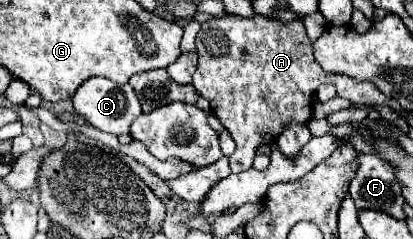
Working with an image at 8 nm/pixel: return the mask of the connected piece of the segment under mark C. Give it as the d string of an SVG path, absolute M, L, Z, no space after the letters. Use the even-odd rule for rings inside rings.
M91 77L85 83L81 83L81 87L71 97L71 101L73 101L73 109L77 115L81 115L95 129L111 133L111 135L129 133L131 121L141 115L141 105L139 105L139 99L137 99L135 91L131 89L131 85L127 85L127 83L117 85L105 77Z

